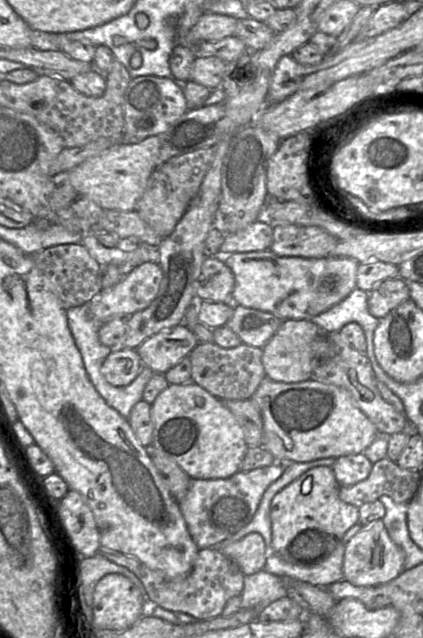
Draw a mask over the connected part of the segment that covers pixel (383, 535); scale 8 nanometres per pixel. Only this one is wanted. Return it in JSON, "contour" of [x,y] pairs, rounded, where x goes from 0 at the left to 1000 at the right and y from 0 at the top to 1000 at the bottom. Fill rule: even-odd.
{"contour":[[[903,813],[858,826],[818,853],[811,878],[813,908],[842,918],[894,918],[943,903],[955,895],[957,868],[922,843]]]}

